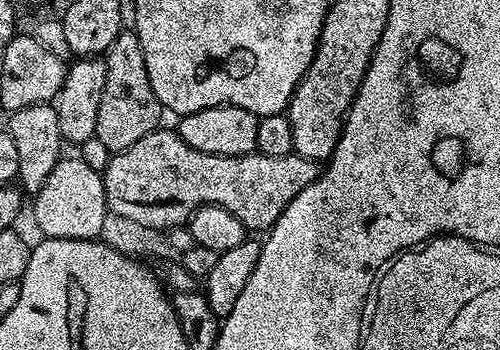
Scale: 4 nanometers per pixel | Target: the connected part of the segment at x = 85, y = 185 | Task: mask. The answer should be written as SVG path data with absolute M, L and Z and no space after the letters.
M63 157L57 165L53 165L53 173L45 177L45 185L41 185L39 192L33 196L33 203L35 223L48 239L99 239L102 236L103 222L109 219L102 174L89 169L89 165L85 165L85 161L78 157Z

